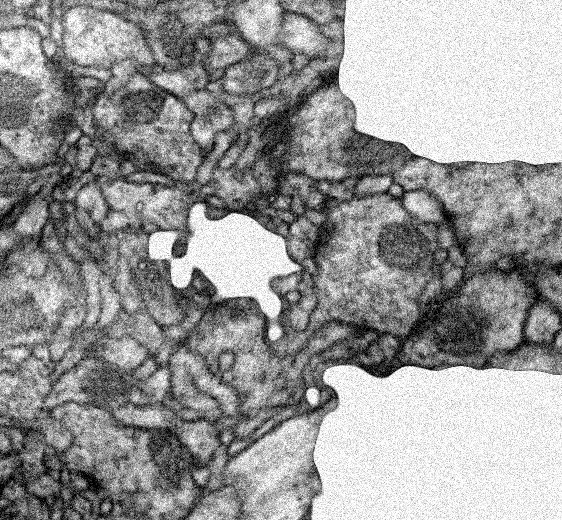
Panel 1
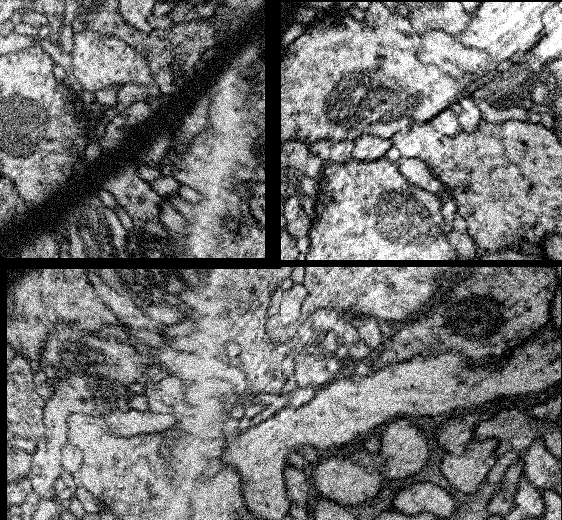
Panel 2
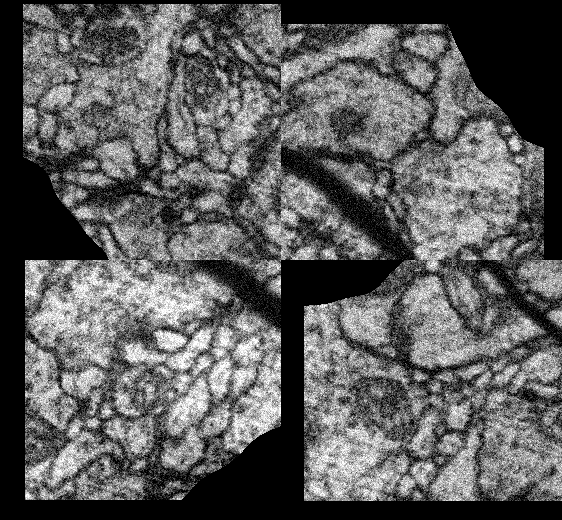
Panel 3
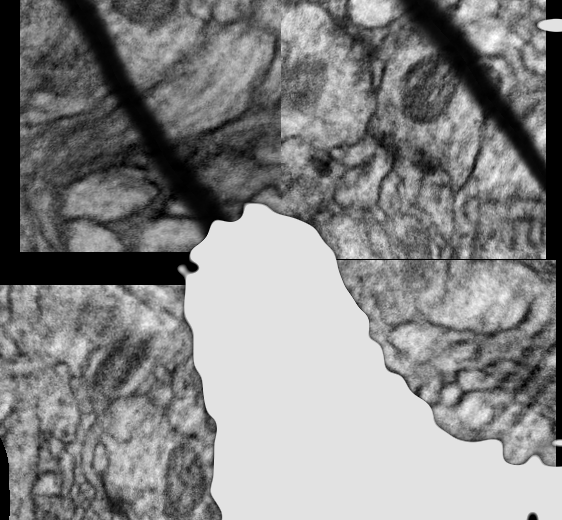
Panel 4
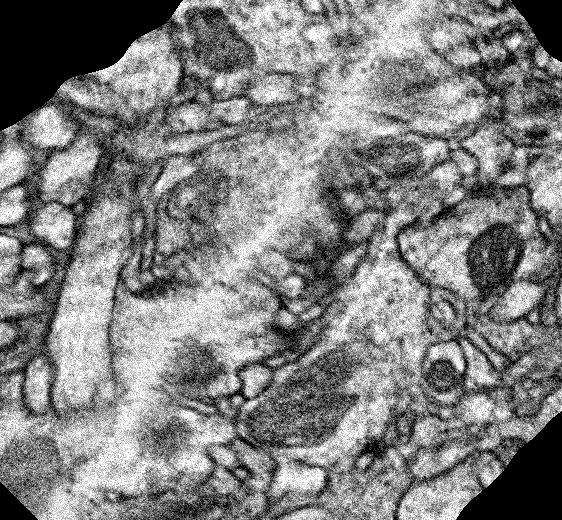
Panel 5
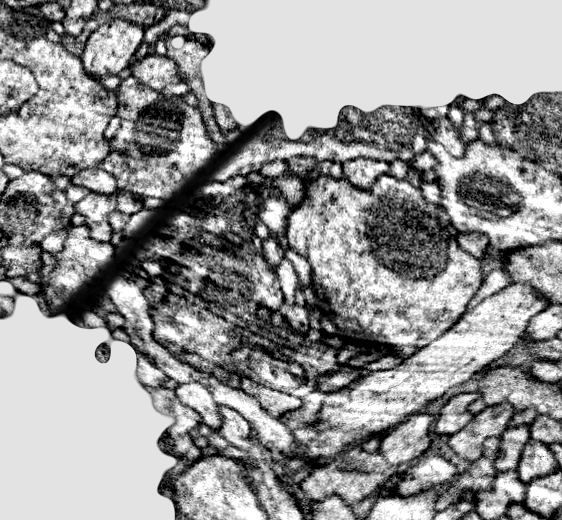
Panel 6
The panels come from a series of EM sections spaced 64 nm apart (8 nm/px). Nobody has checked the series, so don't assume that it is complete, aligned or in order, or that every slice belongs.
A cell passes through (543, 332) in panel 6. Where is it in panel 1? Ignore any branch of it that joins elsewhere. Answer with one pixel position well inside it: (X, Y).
(542, 324)

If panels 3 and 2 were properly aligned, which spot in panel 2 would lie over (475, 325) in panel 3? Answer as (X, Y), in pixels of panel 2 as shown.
(281, 448)

